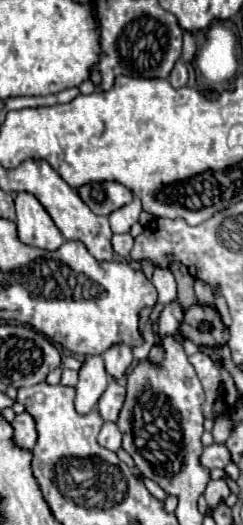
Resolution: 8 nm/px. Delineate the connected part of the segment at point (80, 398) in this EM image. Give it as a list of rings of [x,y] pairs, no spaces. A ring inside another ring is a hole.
[[[98,355],[86,357],[84,365],[80,367],[80,381],[76,385],[76,399],[74,399],[76,413],[80,415],[90,413],[96,407],[100,395],[106,391],[106,387],[108,387],[108,375],[104,371],[102,357]]]

